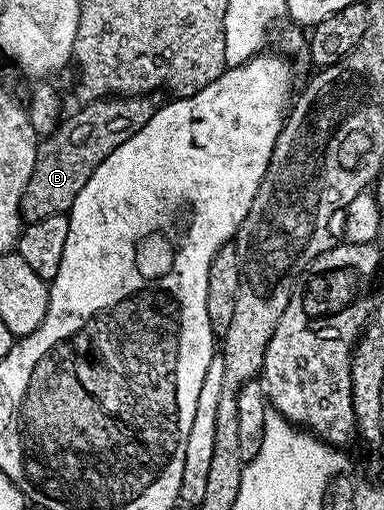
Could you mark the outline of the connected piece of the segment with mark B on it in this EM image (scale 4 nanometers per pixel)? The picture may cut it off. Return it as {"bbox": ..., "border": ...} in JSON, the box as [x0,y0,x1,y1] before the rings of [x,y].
{"bbox":[20,95,158,224],"border":[[[151,95],[109,96],[102,100],[85,103],[84,109],[74,113],[69,120],[61,119],[58,127],[47,141],[47,144],[49,143],[48,149],[45,152],[43,149],[37,155],[34,162],[34,172],[30,174],[30,180],[26,182],[26,190],[22,194],[22,210],[20,211],[25,221],[33,224],[42,218],[71,212],[74,198],[78,198],[78,194],[82,194],[82,186],[86,186],[86,182],[90,182],[90,174],[94,174],[98,165],[111,152],[118,150],[118,146],[122,146],[122,142],[126,142],[131,136],[138,134],[138,130],[142,130],[142,126],[146,126],[146,122],[150,122],[150,118],[156,113],[158,107],[157,101],[152,100],[155,99]]]}

